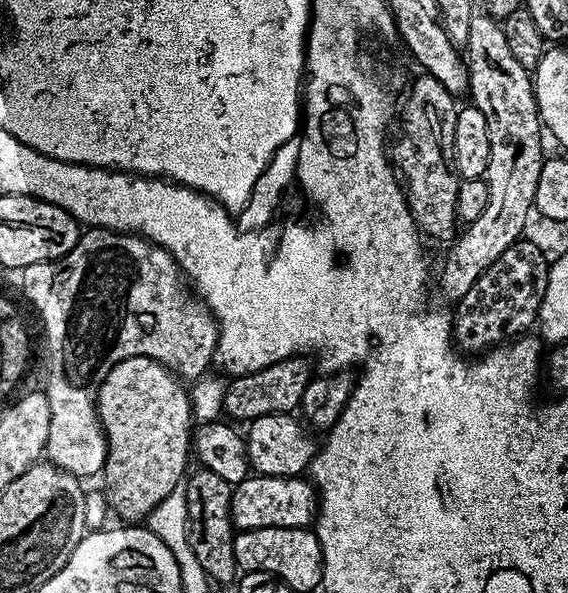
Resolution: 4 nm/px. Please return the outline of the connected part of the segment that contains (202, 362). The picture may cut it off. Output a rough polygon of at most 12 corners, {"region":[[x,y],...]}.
{"region":[[86,229],[19,278],[45,325],[44,457],[88,480],[128,358],[210,373],[216,318],[173,256]]}

